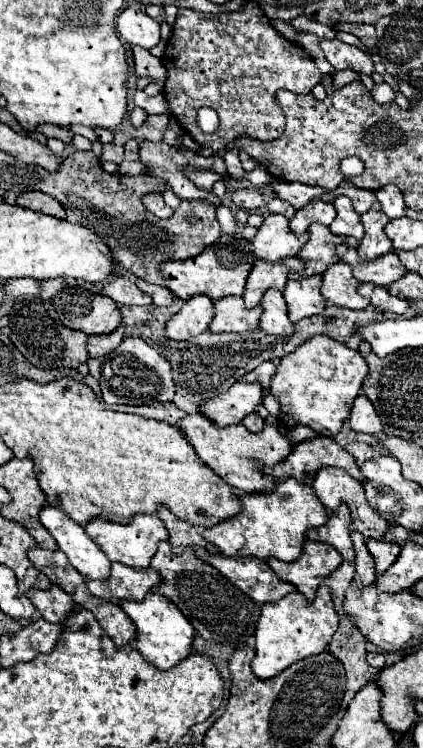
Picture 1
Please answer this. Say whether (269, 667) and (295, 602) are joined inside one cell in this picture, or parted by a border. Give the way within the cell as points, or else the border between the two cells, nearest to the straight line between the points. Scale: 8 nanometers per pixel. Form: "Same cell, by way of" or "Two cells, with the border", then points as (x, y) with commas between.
Same cell, by way of (276, 652)

